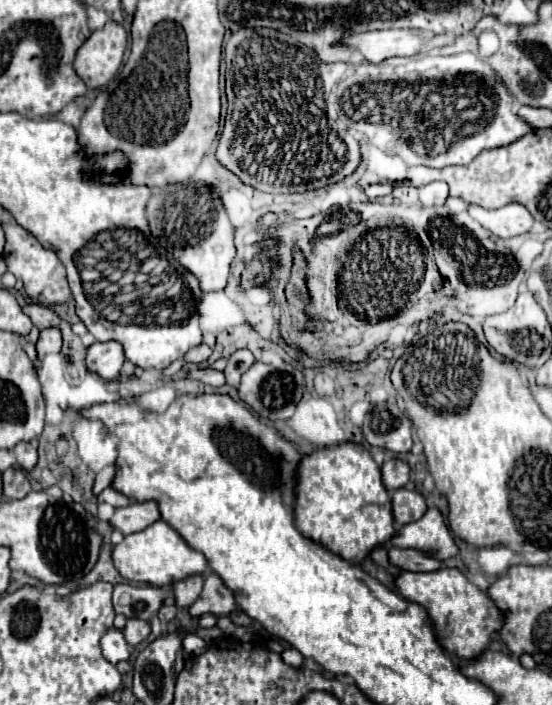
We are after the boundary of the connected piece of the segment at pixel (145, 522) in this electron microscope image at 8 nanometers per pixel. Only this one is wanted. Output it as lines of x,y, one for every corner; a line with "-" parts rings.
148,501
148,503
130,503
128,507
116,509
108,523
114,529
122,531
124,535
130,535
130,533
142,531
144,527
152,525
158,519
160,519
158,505
154,501

